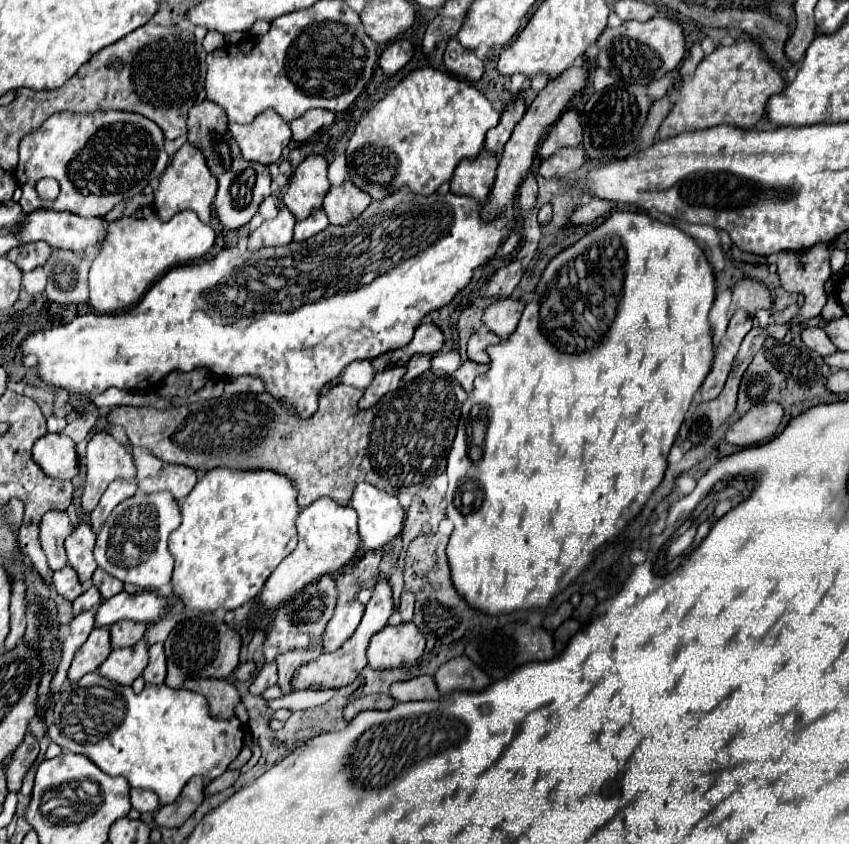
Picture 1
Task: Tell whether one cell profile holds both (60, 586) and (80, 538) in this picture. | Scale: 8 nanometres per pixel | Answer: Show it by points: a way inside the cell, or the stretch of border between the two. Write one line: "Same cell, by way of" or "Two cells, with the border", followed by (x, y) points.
Two cells, with the border (68, 564), (71, 567), (73, 567), (73, 569), (75, 569), (79, 581), (85, 587)

